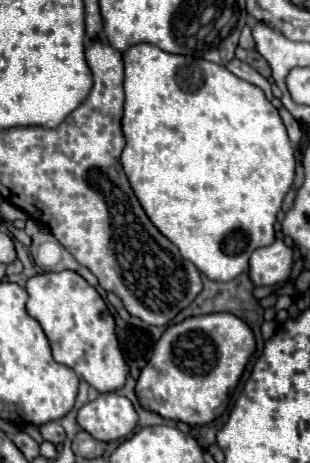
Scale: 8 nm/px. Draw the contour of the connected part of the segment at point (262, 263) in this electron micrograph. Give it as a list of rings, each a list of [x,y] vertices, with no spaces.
[[[276,239],[268,247],[260,247],[250,257],[250,279],[254,285],[276,285],[286,281],[292,271],[294,251],[282,241]]]

